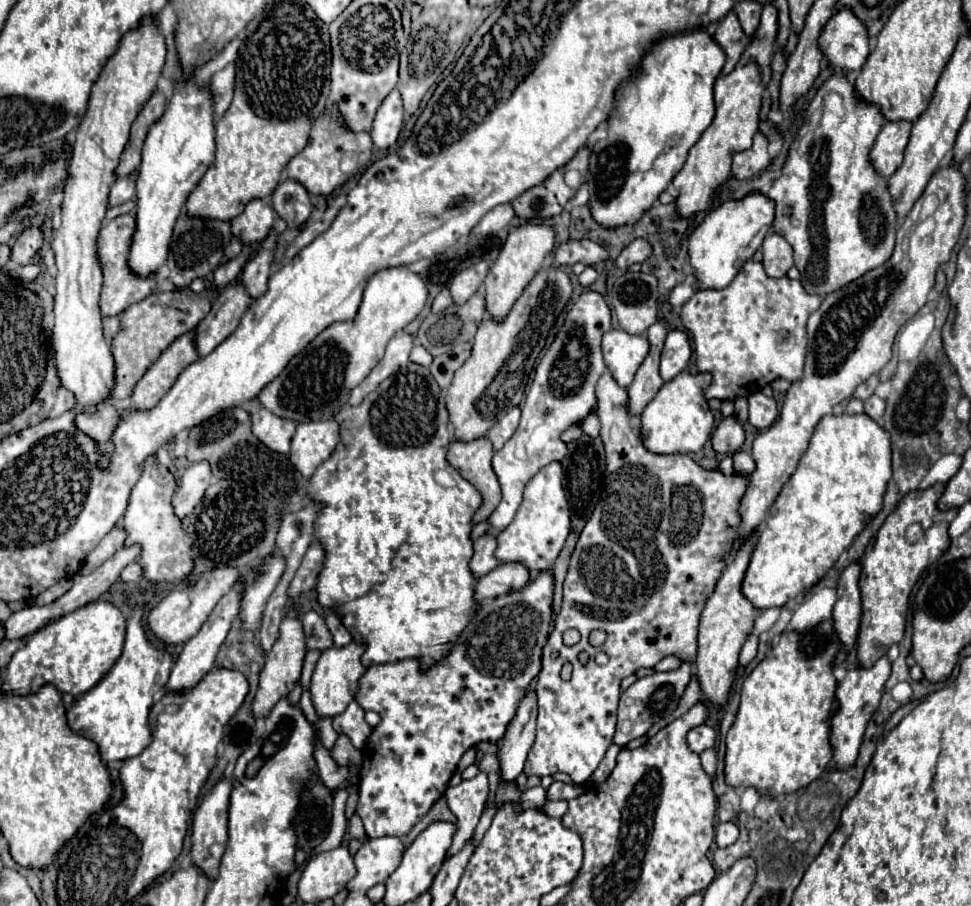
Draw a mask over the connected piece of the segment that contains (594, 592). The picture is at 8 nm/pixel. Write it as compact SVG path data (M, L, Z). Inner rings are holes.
M607 371L599 379L595 395L597 417L601 421L599 435L607 455L605 489L609 493L603 493L599 505L595 505L593 515L577 539L575 553L571 555L563 587L563 605L555 617L555 629L543 649L543 669L535 685L537 735L523 769L527 777L545 777L563 771L579 785L589 779L613 743L621 681L627 675L633 675L639 667L653 667L667 655L677 655L679 659L693 663L697 653L699 615L707 597L715 589L719 573L727 567L725 555L731 551L731 541L739 523L739 501L747 489L747 481L741 475L727 477L719 469L707 471L689 455L649 453L641 443L641 419L627 413L627 391L619 387ZM567 629L577 629L581 633L581 641L573 647L561 643L561 635ZM595 629L607 631L607 641L601 647L591 647L587 641L589 633ZM581 651L591 655L587 663L577 659ZM599 651L609 655L607 665L595 663ZM567 661L573 663L573 675L569 681L561 681L559 671Z

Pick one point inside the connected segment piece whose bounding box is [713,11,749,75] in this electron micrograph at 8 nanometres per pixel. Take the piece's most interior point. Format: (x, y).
(729, 35)

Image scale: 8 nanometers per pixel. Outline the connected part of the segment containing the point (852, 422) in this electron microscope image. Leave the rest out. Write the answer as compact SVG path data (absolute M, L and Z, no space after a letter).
M827 415L815 427L809 447L799 459L795 473L783 485L759 531L757 545L741 585L741 593L755 609L783 607L805 589L811 589L835 565L839 555L853 543L863 527L883 507L883 493L891 479L891 441L889 433L867 415Z

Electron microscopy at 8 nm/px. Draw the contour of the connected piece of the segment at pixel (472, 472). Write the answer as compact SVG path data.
M487 437L469 441L469 443L453 441L449 445L447 463L453 469L457 469L463 479L467 479L471 485L475 485L483 497L483 503L473 517L473 523L485 521L501 501L501 489L499 489L499 481L493 473L491 459L493 459L493 447Z

